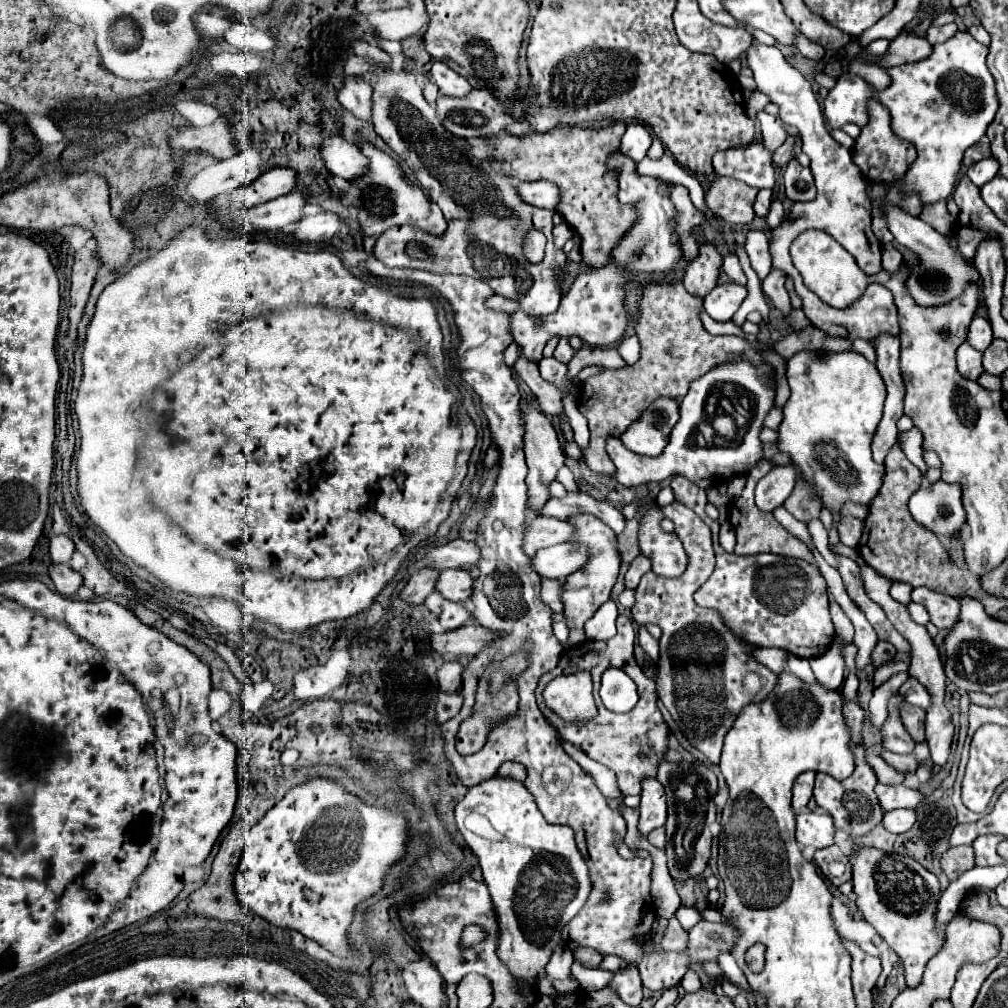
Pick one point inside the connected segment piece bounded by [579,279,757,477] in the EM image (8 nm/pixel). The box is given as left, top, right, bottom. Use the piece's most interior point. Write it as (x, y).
(675, 349)

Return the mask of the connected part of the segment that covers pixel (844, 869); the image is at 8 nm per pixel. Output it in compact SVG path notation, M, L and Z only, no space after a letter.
M825 847L825 849L817 849L815 851L815 863L819 865L821 873L835 885L839 887L841 883L851 879L851 863L849 857L837 847Z

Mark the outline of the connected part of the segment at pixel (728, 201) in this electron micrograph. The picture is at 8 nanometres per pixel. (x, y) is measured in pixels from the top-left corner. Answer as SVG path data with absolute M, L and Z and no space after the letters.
M720 176L706 189L705 201L711 213L727 223L751 223L753 201L757 197L757 187L751 187L743 181Z

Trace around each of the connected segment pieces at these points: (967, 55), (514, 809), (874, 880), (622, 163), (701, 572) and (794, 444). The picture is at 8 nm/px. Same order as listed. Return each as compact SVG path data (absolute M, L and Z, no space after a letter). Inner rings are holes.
M957 31L949 41L935 45L927 61L893 67L891 85L877 91L877 99L891 111L895 133L917 147L917 159L901 181L901 197L917 195L923 205L933 205L953 193L965 149L985 135L999 109L995 79L985 63L987 53L969 31Z
M493 775L477 787L471 787L465 799L457 803L455 819L467 845L477 855L479 865L483 869L483 879L489 887L489 895L499 923L497 957L513 975L517 987L537 987L545 977L545 965L549 963L553 951L563 945L563 927L581 911L591 893L589 869L575 845L575 833L567 825L547 823L525 785L511 777L499 775Z
M855 847L851 863L859 911L901 959L907 987L917 987L929 959L945 943L945 937L935 931L935 911L941 897L939 879L911 857L889 855L873 847Z
M615 153L609 159L609 169L619 171L619 201L637 205L639 219L635 229L623 241L615 247L613 259L603 269L589 269L587 273L577 275L575 283L571 285L569 293L561 299L561 305L555 313L543 315L541 325L539 317L529 317L523 311L517 311L511 315L511 331L515 337L515 343L525 349L525 357L531 361L538 362L543 358L542 351L545 343L553 337L571 337L577 335L585 343L593 347L601 345L613 345L623 335L631 319L625 315L623 307L623 289L621 283L629 281L629 275L633 273L663 273L663 277L673 277L671 271L681 261L679 251L679 239L675 235L675 207L669 199L669 189L661 183L657 183L653 177L641 177L635 173L635 161L625 157L623 153Z
M681 503L665 505L663 517L673 521L675 535L683 541L683 547L689 555L689 565L687 571L677 579L657 577L653 571L645 573L637 587L637 601L631 607L631 617L637 625L655 623L661 627L661 659L657 665L659 699L671 713L685 739L711 763L719 763L723 739L737 719L739 709L753 701L765 699L775 687L777 675L755 659L755 647L739 639L725 625L723 617L717 611L699 607L693 601L693 593L709 579L715 569L715 553L709 527ZM747 671L761 675L763 691L757 697L743 693L743 677Z
M805 349L805 351L795 353L795 355L787 361L787 379L789 379L789 387L791 387L791 397L789 397L789 401L787 401L785 407L783 407L783 423L781 423L781 427L779 427L779 443L777 443L777 447L779 447L779 451L785 451L785 453L791 455L793 463L799 465L803 477L805 477L807 481L811 481L811 483L817 485L815 491L821 495L823 507L833 509L833 511L839 513L839 507L841 507L847 499L853 499L855 503L869 503L869 501L875 497L875 493L879 493L879 485L883 483L883 465L877 465L877 463L871 459L871 437L873 437L873 433L875 433L875 425L879 425L879 417L881 417L881 413L883 413L883 403L885 403L887 391L885 391L885 383L883 383L881 375L879 375L879 369L877 369L871 361L867 361L861 353L855 353L855 351L823 353L823 355L817 355L817 357L811 359L811 361L809 361L809 355L811 355L811 351Z

